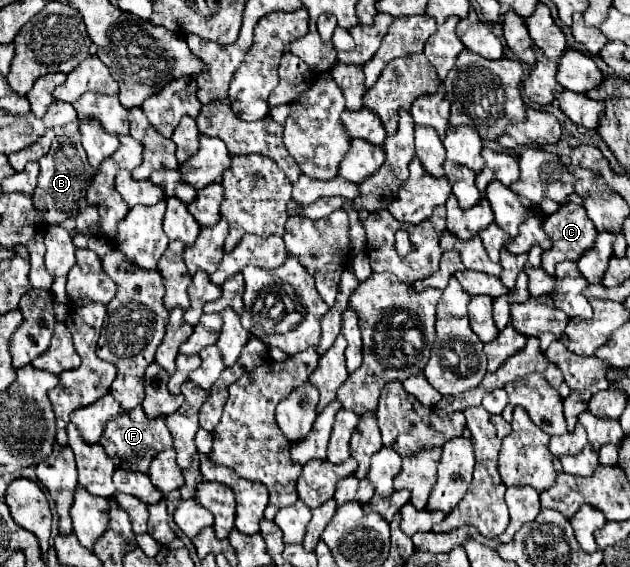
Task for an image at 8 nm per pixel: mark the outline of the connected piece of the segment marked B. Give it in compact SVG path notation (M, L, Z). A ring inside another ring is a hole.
M55 136L53 146L49 154L45 154L41 160L41 172L39 172L39 184L33 192L33 206L39 210L45 218L45 222L51 224L63 224L67 218L75 218L79 212L79 202L85 200L87 188L93 182L93 168L87 160L87 154L79 142L73 142L67 136Z

